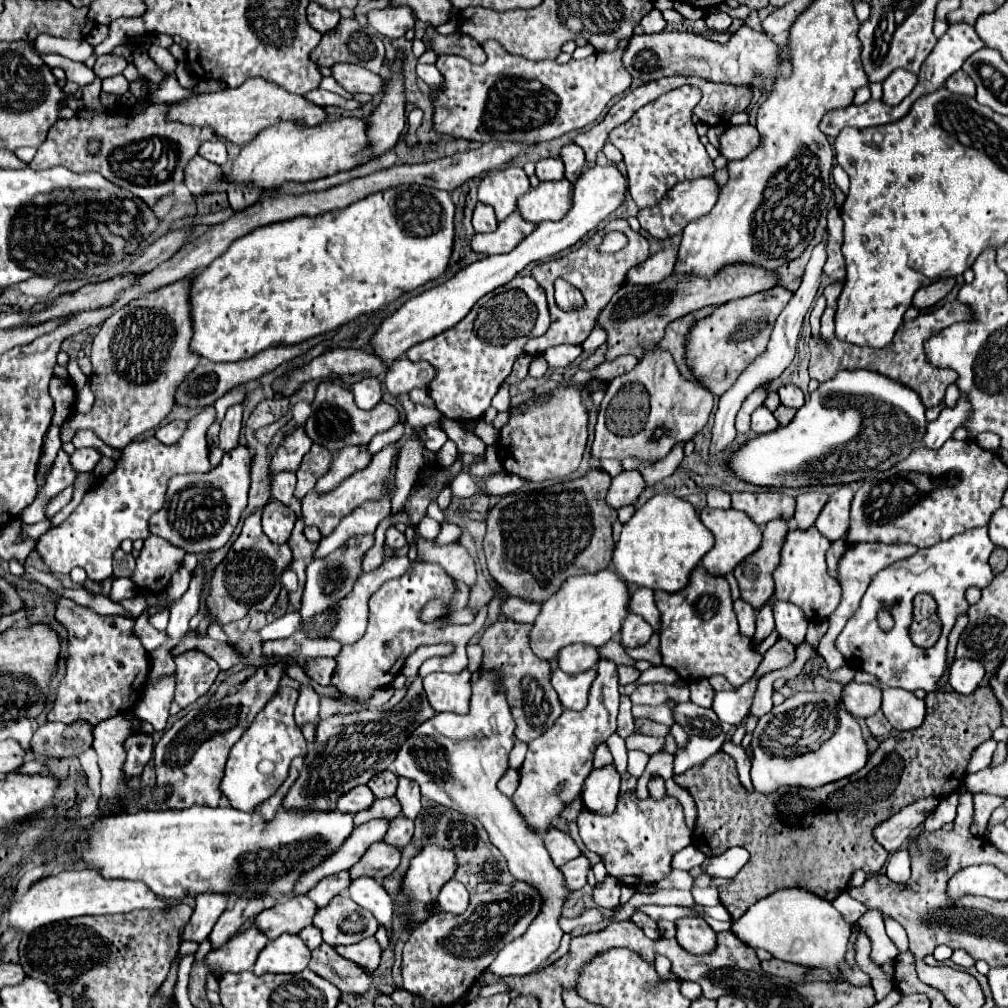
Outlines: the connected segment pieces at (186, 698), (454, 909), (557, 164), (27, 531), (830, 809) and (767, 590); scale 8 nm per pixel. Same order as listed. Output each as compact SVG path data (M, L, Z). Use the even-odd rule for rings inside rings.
M185 651L177 655L177 675L175 675L175 697L183 709L203 697L219 675L219 665L203 651Z
M451 879L441 887L437 903L441 905L443 911L453 913L453 915L461 915L469 905L469 893L463 883L459 883L457 879Z
M541 159L535 163L539 181L559 181L563 177L563 163L559 159Z
M45 519L45 521L41 521L41 523L35 523L35 525L27 525L27 523L23 523L23 527L21 527L21 535L19 535L19 539L37 539L37 537L41 537L41 533L45 533L49 529L49 521Z
M985 685L971 695L955 691L929 693L925 703L927 715L923 725L887 737L861 771L819 789L793 791L807 799L811 797L811 801L805 801L803 815L791 813L789 807L787 817L803 819L799 827L781 823L779 805L783 793L761 795L757 791L745 791L735 761L723 751L675 777L697 803L693 845L707 857L721 855L731 847L745 847L751 855L731 883L719 887L721 903L727 907L733 921L759 899L785 887L801 887L821 899L833 901L845 891L853 871L863 869L867 875L875 875L883 869L889 853L873 839L873 827L877 823L889 819L889 815L895 815L919 797L947 797L963 785L971 751L1001 727L999 701L989 685Z
M783 519L769 521L763 527L763 543L757 553L747 557L741 567L735 569L741 599L759 611L773 597L773 571L779 565L781 545L787 535L787 523Z

